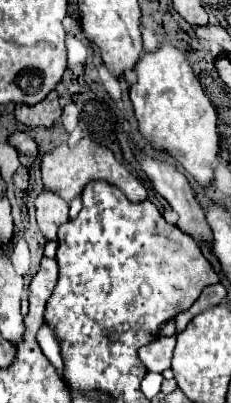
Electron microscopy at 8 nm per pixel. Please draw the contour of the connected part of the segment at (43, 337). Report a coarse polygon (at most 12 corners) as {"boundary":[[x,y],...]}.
{"boundary":[[47,326],[37,332],[37,342],[63,382],[63,358],[57,340]]}

